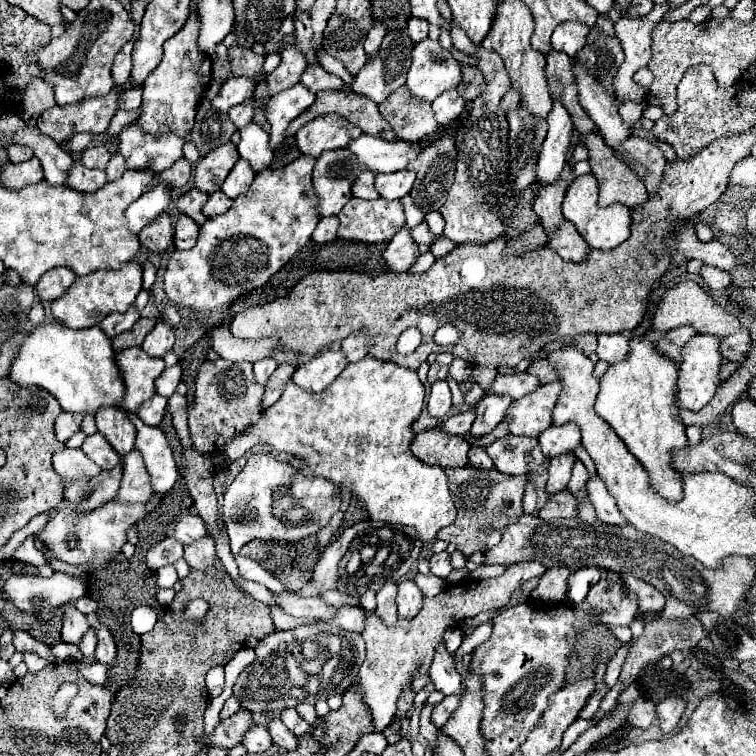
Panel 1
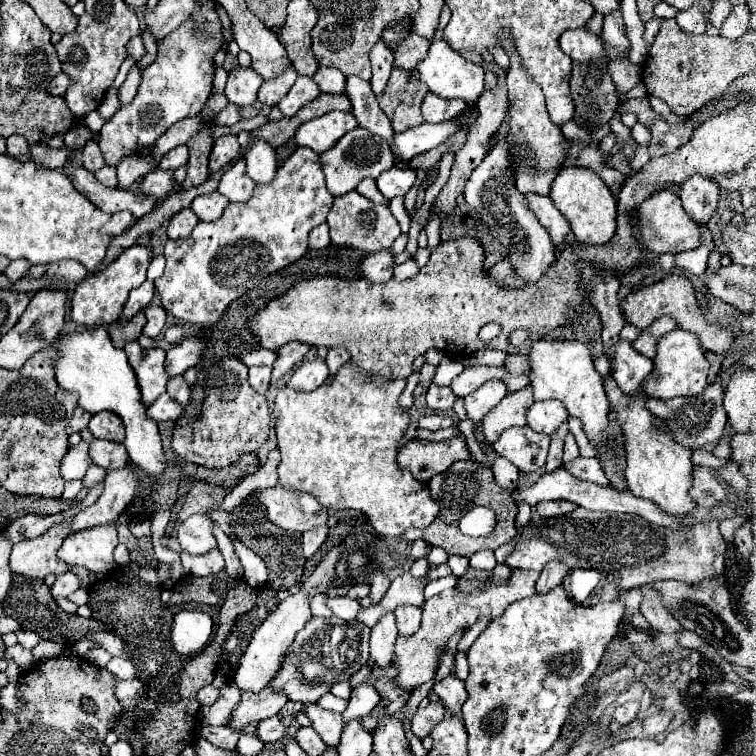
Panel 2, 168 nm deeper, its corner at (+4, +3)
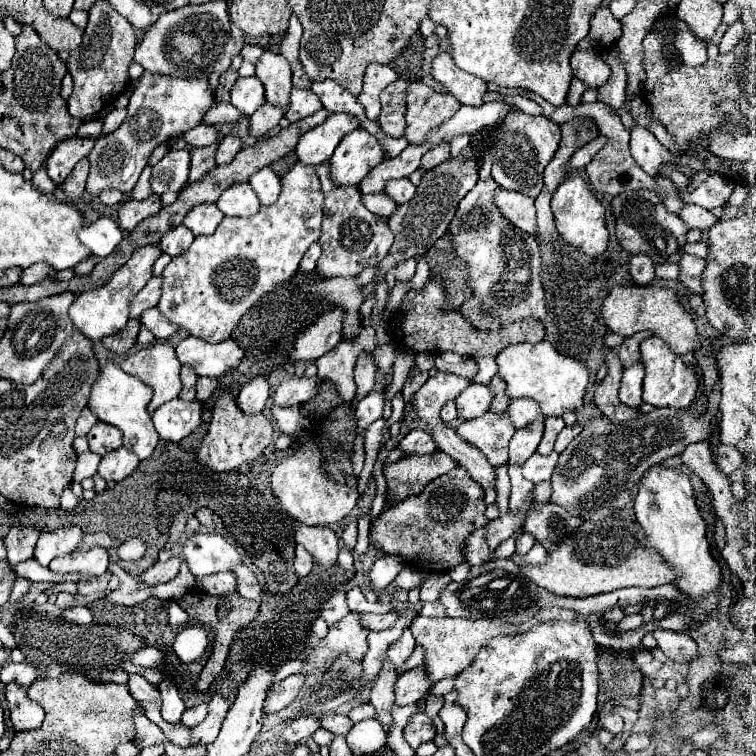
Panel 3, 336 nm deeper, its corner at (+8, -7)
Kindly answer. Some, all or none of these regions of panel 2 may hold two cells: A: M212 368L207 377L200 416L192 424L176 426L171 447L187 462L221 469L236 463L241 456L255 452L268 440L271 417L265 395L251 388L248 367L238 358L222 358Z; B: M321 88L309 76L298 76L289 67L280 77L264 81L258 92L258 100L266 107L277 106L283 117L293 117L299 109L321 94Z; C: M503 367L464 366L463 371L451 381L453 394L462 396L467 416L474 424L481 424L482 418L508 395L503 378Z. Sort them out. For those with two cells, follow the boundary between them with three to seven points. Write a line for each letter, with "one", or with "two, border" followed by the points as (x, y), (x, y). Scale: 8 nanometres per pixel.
A: one
B: two, border (297, 75), (288, 92), (275, 105)
C: two, border (501, 380), (499, 378), (486, 380), (477, 388), (462, 396)

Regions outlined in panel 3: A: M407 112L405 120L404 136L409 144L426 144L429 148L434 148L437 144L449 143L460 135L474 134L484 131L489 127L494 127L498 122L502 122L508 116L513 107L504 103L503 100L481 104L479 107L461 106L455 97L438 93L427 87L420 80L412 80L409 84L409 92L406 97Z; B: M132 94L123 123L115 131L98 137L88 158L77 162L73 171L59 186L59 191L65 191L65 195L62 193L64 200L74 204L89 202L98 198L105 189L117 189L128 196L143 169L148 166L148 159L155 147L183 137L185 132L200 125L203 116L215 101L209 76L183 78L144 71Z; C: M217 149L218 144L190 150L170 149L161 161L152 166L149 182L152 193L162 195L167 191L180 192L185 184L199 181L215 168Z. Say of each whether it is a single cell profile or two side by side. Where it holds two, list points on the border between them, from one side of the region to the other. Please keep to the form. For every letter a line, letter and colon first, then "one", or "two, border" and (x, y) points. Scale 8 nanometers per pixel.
A: two, border (461, 107), (441, 124), (432, 128), (425, 135), (423, 142)
B: two, border (88, 158), (89, 169), (82, 200)
C: two, border (190, 150), (189, 167), (187, 183)

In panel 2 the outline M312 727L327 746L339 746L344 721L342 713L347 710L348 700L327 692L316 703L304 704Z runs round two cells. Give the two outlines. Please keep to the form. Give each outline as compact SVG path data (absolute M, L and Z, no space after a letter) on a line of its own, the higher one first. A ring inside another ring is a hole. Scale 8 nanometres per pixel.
M327 692L319 698L317 705L323 707L323 709L327 709L327 711L343 713L347 710L348 707L348 700L342 699L333 695L333 693Z
M316 703L304 704L306 715L311 718L312 727L327 746L339 746L344 729L343 715L327 711Z

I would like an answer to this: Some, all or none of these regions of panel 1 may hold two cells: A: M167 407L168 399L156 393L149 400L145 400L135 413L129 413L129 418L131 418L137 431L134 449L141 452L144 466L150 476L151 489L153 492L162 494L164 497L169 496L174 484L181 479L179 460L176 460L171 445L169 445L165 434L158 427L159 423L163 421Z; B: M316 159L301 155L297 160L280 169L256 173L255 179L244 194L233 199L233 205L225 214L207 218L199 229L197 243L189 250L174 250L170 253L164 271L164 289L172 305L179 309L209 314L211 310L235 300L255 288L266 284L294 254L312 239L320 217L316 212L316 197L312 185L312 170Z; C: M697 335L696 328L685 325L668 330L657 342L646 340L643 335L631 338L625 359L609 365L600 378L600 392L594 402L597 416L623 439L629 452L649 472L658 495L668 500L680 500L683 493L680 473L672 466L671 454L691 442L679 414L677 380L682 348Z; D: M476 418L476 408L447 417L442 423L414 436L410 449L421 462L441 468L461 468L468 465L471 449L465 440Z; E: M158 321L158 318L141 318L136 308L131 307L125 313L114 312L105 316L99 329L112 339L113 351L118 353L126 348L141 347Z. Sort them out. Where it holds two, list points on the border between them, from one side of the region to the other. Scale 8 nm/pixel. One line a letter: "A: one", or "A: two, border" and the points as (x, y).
A: two, border (135, 413), (143, 423), (157, 427)
B: one
C: two, border (656, 342), (656, 347), (662, 353), (678, 363)
D: two, border (438, 424), (443, 430), (463, 436)
E: two, border (139, 316), (130, 328), (111, 338)

